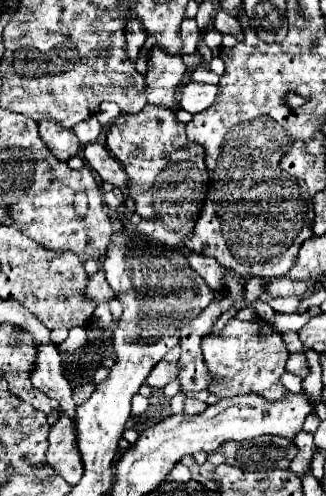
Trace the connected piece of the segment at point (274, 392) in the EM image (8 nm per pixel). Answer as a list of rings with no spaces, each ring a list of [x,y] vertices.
[[[231,318],[218,333],[210,333],[202,338],[202,354],[212,376],[208,392],[226,398],[240,394],[260,394],[262,398],[274,402],[284,398],[286,388],[280,382],[284,366],[288,360],[288,350],[280,336],[274,334],[251,334],[252,323]]]

